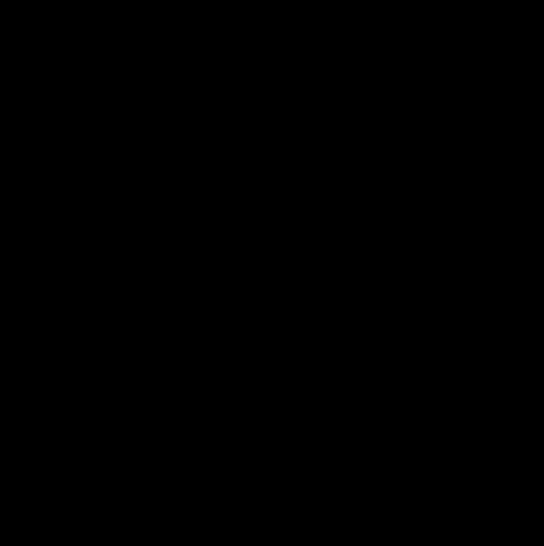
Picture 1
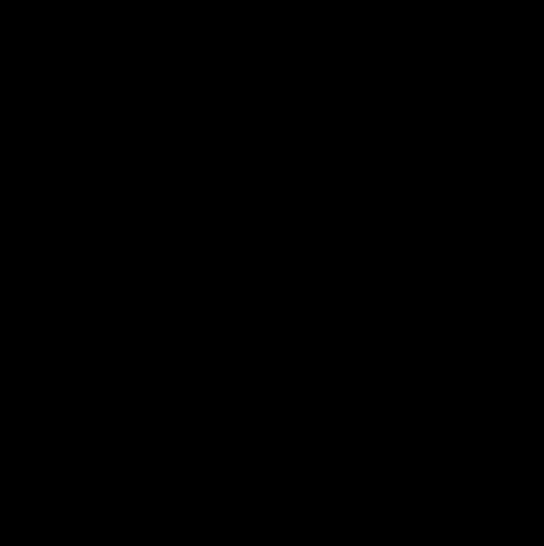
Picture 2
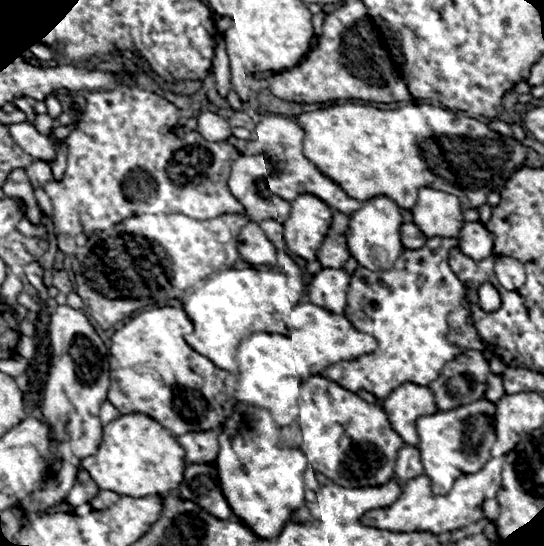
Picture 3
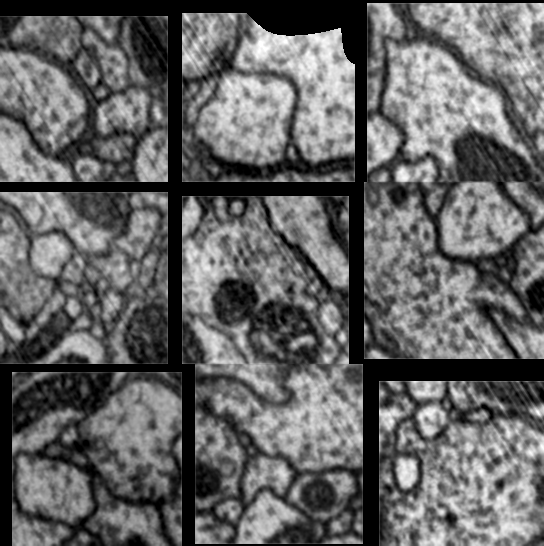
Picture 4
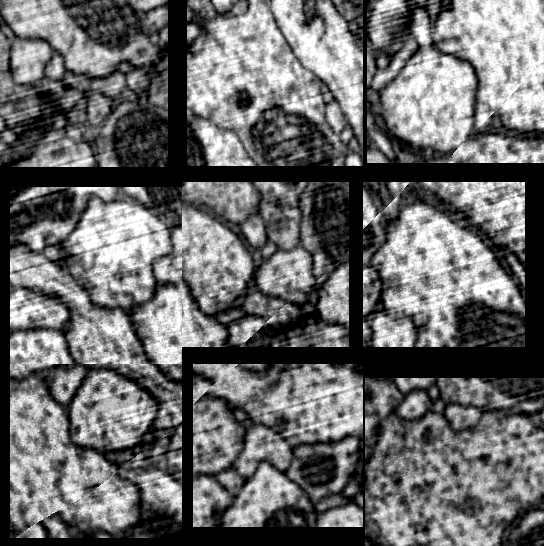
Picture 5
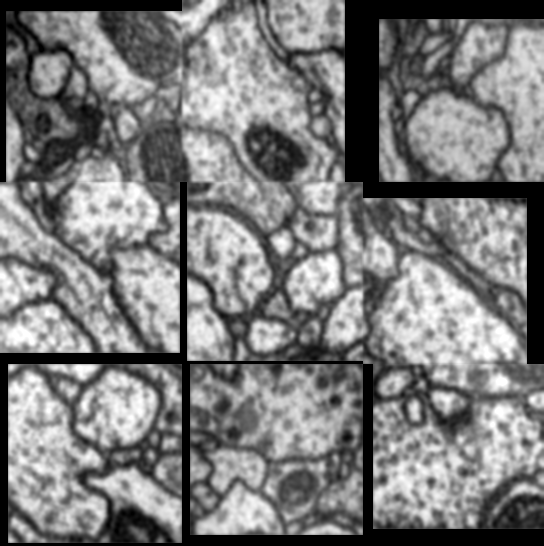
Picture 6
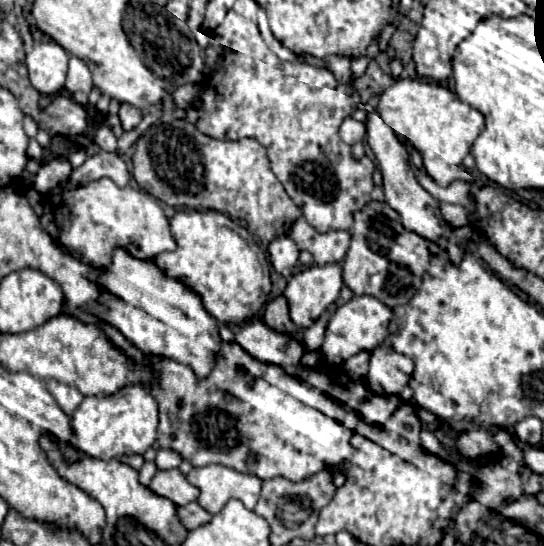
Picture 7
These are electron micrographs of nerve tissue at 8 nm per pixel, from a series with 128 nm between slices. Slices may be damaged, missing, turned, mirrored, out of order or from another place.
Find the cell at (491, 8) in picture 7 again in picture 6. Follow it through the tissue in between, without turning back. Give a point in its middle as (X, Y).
(480, 44)

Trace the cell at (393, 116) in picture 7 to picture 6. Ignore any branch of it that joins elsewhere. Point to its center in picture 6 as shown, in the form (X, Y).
(452, 137)

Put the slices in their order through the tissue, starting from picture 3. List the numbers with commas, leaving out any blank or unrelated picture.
3, 4, 5, 6, 7

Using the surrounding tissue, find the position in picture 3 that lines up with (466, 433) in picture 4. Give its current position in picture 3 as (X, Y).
(495, 233)

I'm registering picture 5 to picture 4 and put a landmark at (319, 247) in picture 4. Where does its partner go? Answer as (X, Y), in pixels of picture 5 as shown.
(327, 44)

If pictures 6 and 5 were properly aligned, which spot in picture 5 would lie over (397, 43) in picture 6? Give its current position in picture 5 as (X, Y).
(373, 15)

